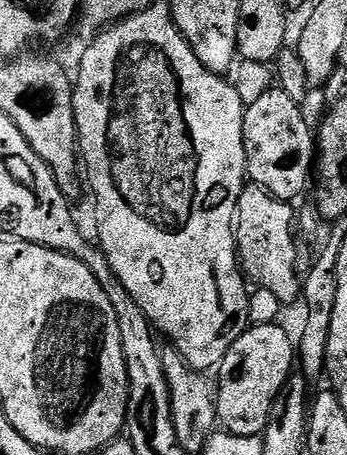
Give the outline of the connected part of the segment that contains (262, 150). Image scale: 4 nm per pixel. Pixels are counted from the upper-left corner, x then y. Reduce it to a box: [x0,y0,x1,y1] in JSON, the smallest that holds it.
[244,89,314,201]

